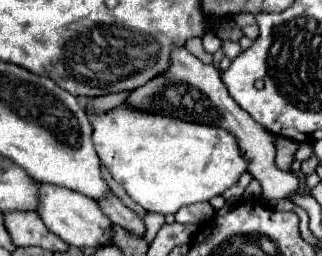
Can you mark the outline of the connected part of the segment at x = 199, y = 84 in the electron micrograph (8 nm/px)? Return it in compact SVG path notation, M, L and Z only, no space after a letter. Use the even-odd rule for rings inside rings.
M175 46L171 50L169 68L165 72L161 72L159 76L151 78L147 84L131 90L123 104L129 108L147 112L147 114L173 116L177 120L221 126L221 128L229 130L231 134L235 134L243 156L247 156L251 160L249 172L253 174L253 178L259 180L265 200L287 198L289 194L297 192L297 184L299 184L297 176L293 172L283 172L275 166L273 136L259 122L251 120L251 116L247 116L247 112L243 112L243 108L239 104L235 104L235 100L227 92L227 86L221 80L219 70L213 64L203 64L185 46Z

